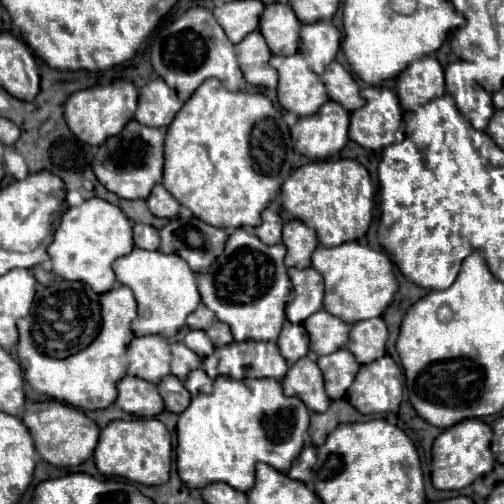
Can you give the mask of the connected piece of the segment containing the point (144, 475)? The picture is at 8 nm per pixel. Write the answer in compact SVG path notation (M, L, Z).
M158 419L112 421L100 433L94 461L98 471L106 477L122 477L140 485L162 485L168 481L168 471L172 463L170 433Z

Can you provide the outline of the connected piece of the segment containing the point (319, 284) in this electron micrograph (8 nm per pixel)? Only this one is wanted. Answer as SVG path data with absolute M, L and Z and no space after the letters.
M290 267L288 277L294 285L294 299L286 305L286 319L292 323L302 323L312 313L322 309L324 279L312 267L308 267L308 269L292 269Z

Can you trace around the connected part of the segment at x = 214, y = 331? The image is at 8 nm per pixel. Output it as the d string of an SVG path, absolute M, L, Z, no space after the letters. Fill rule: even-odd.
M214 321L212 327L206 331L206 335L210 337L214 347L222 347L222 345L228 345L228 343L234 341L234 337L230 333L230 327L226 323L222 323L222 321Z

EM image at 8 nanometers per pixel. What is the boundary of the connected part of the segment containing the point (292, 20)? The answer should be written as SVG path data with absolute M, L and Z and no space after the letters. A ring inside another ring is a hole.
M270 3L260 19L260 33L264 35L274 55L294 55L298 49L298 33L302 23L290 5Z

